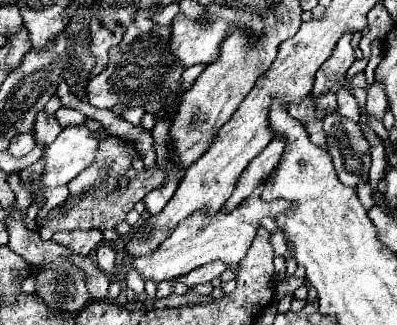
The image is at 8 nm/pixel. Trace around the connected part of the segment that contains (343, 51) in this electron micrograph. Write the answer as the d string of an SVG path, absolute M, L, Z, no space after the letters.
M346 33L340 43L336 45L336 51L332 53L332 57L328 59L328 63L324 63L318 73L316 73L316 81L314 81L314 89L312 95L326 95L330 91L334 91L334 85L340 83L346 77L346 71L352 67L352 63L356 61L354 57L354 49L350 47L350 39L352 33Z

